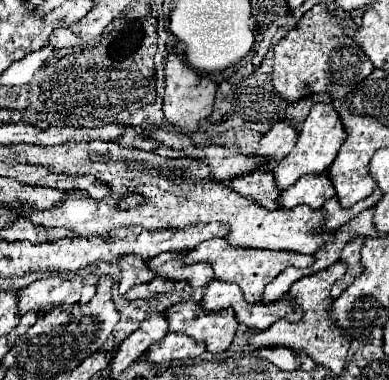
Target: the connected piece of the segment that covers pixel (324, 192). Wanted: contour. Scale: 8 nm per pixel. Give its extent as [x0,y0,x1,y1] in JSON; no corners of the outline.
[285,172,335,210]

